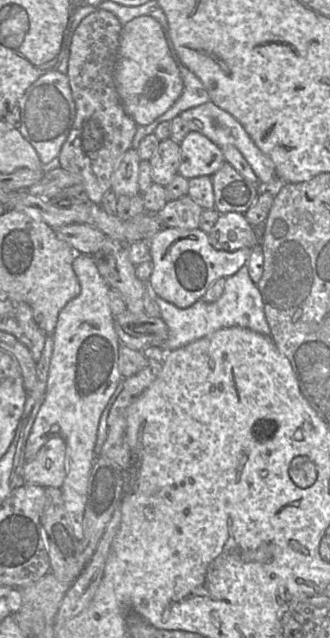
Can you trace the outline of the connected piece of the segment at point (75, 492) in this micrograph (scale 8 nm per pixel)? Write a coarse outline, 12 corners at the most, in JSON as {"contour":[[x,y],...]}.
{"contour":[[91,255],[58,315],[23,448],[66,443],[61,486],[84,536],[98,427],[124,378],[110,288]]}

